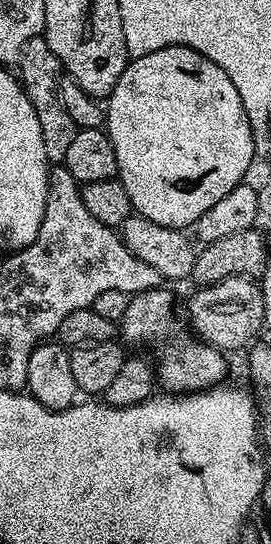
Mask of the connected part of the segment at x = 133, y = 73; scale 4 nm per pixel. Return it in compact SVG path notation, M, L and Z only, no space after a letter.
M170 46L149 56L131 58L121 80L105 102L105 129L117 152L118 180L125 184L134 213L153 220L153 224L174 230L194 227L195 221L217 200L222 200L244 181L247 169L255 162L255 145L249 116L233 88L213 60L188 46Z

